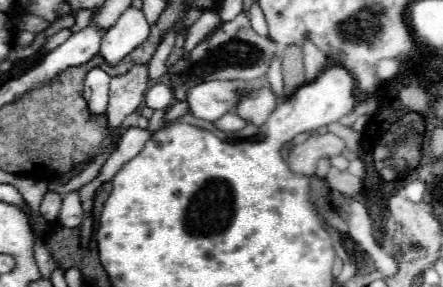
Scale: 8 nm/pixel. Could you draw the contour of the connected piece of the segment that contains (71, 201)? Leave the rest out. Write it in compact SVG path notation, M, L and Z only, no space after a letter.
M77 192L65 194L57 222L65 228L77 228L77 226L81 226L83 216L85 216L85 210L81 206L81 198L77 198Z

